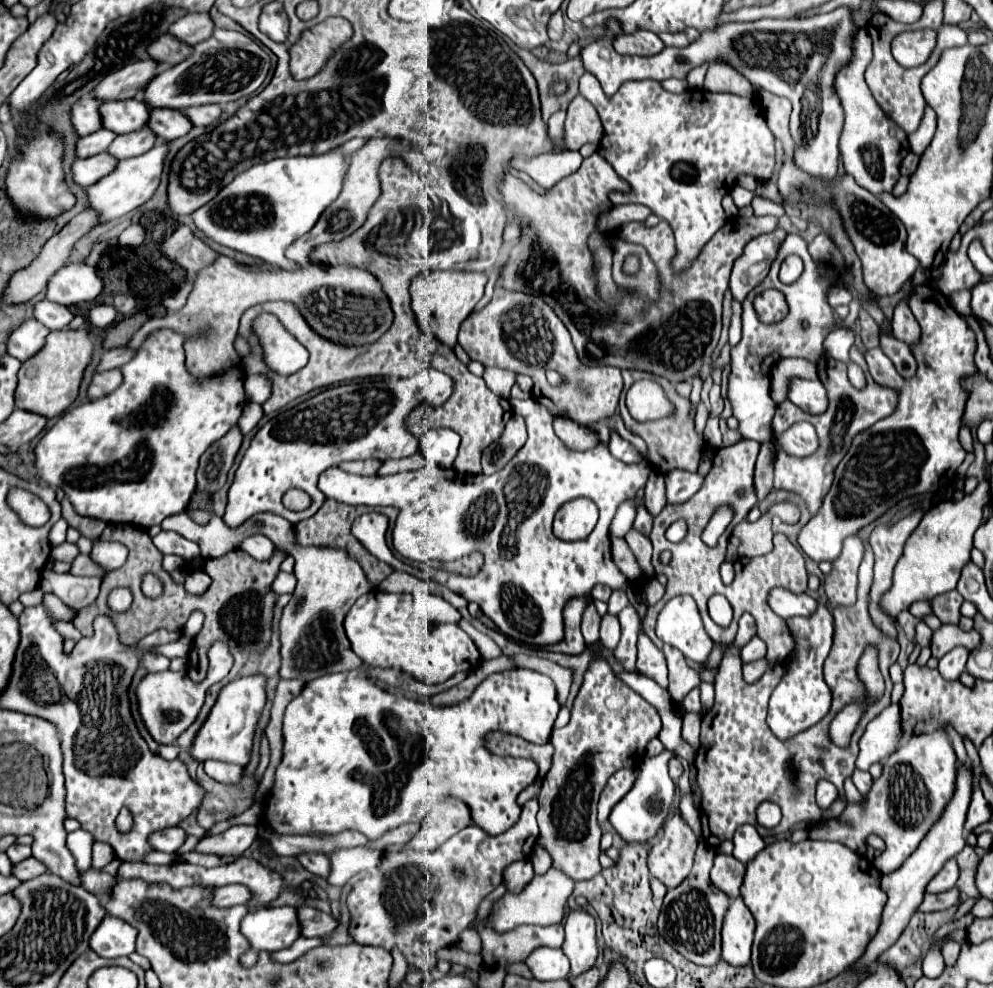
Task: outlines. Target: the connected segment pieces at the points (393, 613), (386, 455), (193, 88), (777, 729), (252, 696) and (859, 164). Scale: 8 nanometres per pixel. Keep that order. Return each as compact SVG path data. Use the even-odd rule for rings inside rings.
M371 590L357 598L357 602L351 606L349 614L345 616L345 630L347 638L351 642L351 648L355 654L371 664L371 666L381 666L381 668L399 668L407 674L411 674L417 680L425 680L429 684L439 684L449 680L455 672L461 670L473 670L479 664L479 650L473 644L473 640L457 626L457 624L433 624L427 622L419 612L417 606L412 607L411 596L409 594L391 594L383 590Z
M423 370L419 374L415 374L413 378L407 380L399 380L399 378L357 378L333 388L327 388L323 392L319 392L317 396L287 408L283 412L279 412L275 418L271 418L267 424L263 424L257 434L251 440L251 446L247 448L237 472L235 472L235 480L229 486L227 492L227 510L223 514L223 520L227 526L235 528L239 524L243 524L247 518L251 518L257 512L271 512L271 514L279 514L285 520L289 520L291 524L297 524L299 520L311 518L323 504L323 494L317 488L317 478L323 470L337 466L339 462L347 462L347 460L367 460L367 458L375 458L375 460L389 460L389 458L407 458L411 454L415 454L417 450L425 456L425 466L428 470L438 470L436 466L427 464L435 462L443 468L451 468L455 456L457 456L457 448L459 448L459 434L449 430L449 428L431 428L429 432L425 432L419 442L415 436L411 436L409 432L405 432L405 422L403 418L419 404L429 404L429 406L441 406L449 396L453 394L453 382L451 376L447 376L445 372L439 370ZM289 488L301 488L311 496L311 506L307 510L301 512L291 512L285 510L281 498Z
M219 28L219 38L211 36L203 40L201 44L193 46L191 56L185 58L181 64L155 76L149 82L149 86L143 90L143 100L151 108L187 108L187 106L199 106L199 104L225 104L225 102L239 100L243 96L253 94L263 84L267 72L269 72L269 54L261 50L253 38L235 30Z
M817 604L817 610L811 616L795 616L787 618L787 626L795 640L795 648L789 658L781 664L783 678L779 686L773 690L768 704L766 718L771 732L779 740L793 738L795 734L811 728L817 724L831 706L831 690L823 680L823 662L831 650L831 636L833 636L833 616L825 604Z
M259 674L243 676L237 680L231 680L223 690L221 688L223 688L223 684L209 688L207 704L215 704L215 706L211 708L207 720L195 734L189 752L197 762L221 760L221 762L245 766L249 762L249 754L251 754L253 732L255 732L259 714L265 706L265 678ZM217 694L219 694L219 698L217 698Z
M859 30L853 58L835 78L835 90L845 110L845 126L839 140L839 152L843 158L845 172L851 174L859 186L863 186L873 194L883 194L883 192L891 192L899 178L899 164L907 154L905 152L907 134L891 118L883 114L883 110L873 100L867 88L865 70L871 64L871 58L873 58L871 38L865 30Z

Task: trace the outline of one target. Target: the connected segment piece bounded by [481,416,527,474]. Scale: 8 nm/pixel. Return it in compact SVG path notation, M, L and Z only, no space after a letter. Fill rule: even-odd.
M517 416L511 418L505 424L503 436L499 436L495 442L491 442L491 446L487 446L487 450L483 450L481 458L483 474L493 474L499 468L503 468L515 456L515 452L525 444L525 440L527 440L527 430L523 418Z

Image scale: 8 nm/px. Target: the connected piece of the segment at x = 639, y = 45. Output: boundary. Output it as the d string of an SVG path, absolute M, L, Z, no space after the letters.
M639 30L633 34L621 34L613 40L613 48L619 54L637 54L637 56L653 56L659 54L665 44L659 40L657 34L647 32L647 30Z

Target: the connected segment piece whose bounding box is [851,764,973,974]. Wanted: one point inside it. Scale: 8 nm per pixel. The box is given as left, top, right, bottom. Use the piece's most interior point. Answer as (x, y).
(904, 887)

